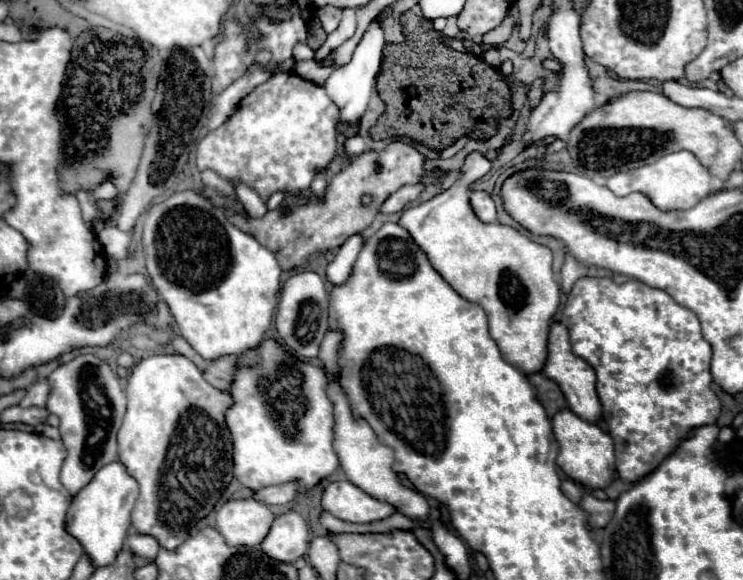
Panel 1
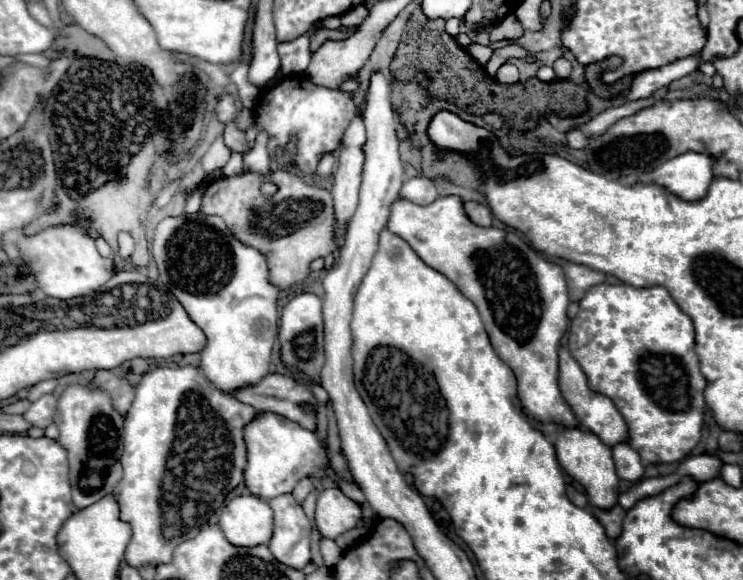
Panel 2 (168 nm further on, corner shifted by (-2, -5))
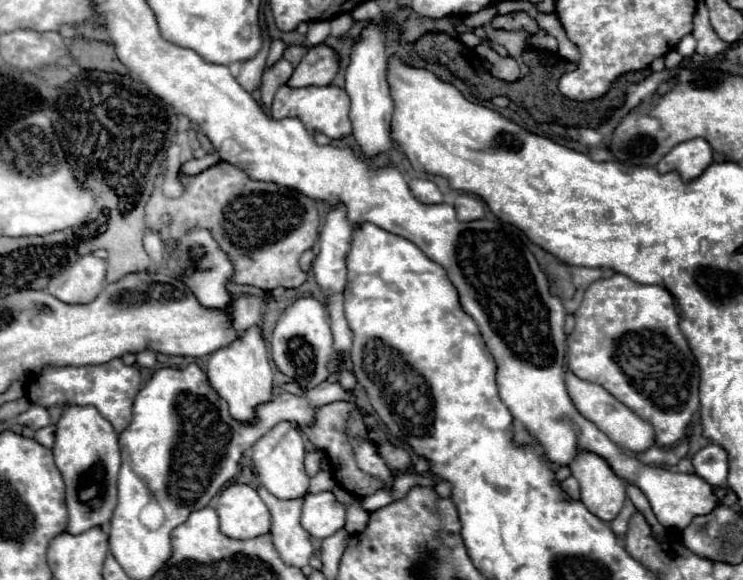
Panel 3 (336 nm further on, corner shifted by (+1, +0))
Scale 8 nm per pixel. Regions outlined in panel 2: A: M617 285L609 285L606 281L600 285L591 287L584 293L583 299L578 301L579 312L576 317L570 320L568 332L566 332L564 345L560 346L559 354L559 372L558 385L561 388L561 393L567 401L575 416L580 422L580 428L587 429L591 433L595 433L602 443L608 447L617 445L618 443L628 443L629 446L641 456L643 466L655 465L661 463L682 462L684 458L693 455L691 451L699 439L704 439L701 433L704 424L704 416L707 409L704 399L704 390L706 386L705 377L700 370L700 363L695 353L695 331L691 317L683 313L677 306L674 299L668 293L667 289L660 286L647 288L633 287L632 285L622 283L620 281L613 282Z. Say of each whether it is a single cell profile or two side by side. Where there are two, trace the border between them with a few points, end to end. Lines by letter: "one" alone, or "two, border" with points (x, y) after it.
A: two, border (564, 344), (580, 366), (589, 386), (605, 395), (622, 416), (627, 425), (627, 441)

